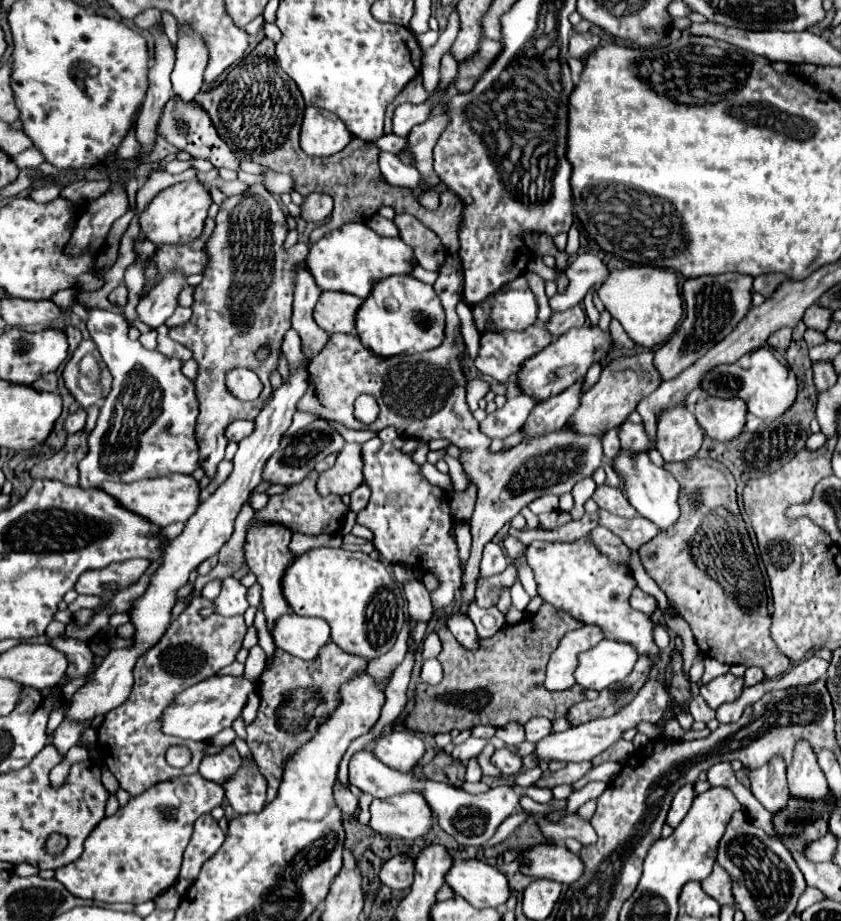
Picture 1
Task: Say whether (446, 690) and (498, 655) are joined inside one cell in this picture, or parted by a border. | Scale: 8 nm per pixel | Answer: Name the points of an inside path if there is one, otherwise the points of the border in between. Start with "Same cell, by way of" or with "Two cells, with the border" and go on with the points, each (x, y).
Same cell, by way of (469, 669)

